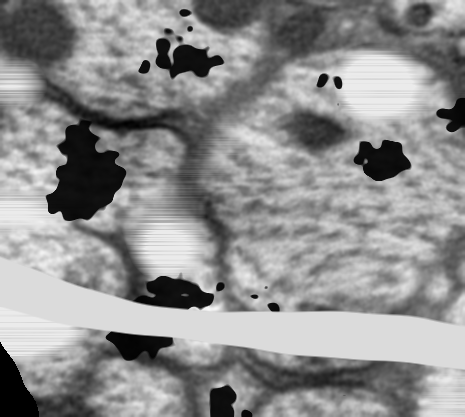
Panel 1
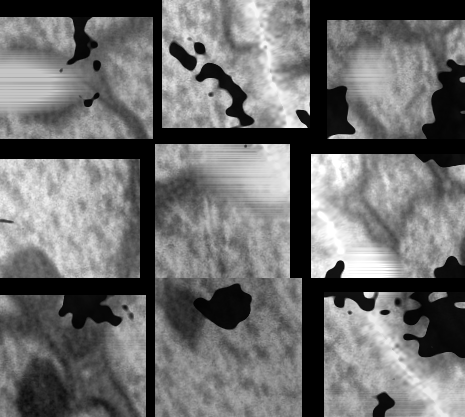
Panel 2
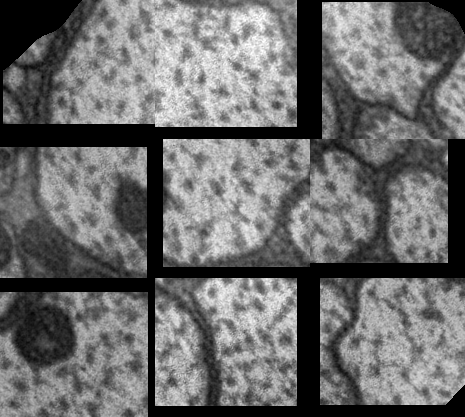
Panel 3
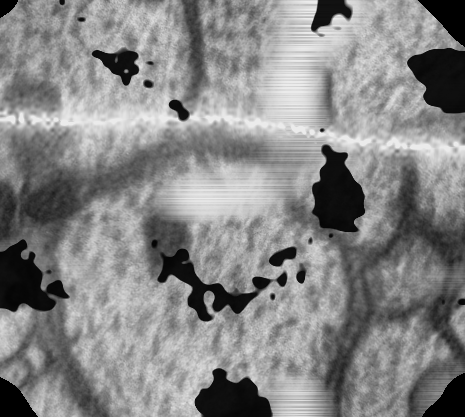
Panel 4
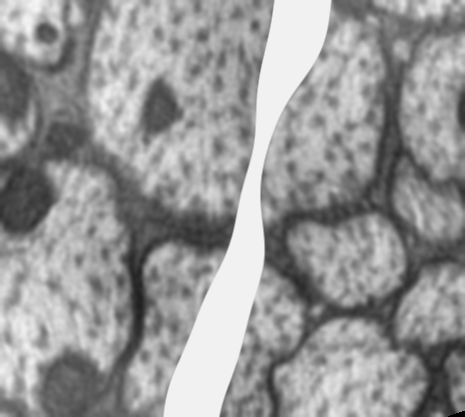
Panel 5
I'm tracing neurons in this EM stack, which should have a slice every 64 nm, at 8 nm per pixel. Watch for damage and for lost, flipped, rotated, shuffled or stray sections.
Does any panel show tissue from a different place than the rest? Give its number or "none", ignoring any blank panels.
none

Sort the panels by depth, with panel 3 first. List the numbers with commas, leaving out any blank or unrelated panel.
3, 4, 1, 2, 5

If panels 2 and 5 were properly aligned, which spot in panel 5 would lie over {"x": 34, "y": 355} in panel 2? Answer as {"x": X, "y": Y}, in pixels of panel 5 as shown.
{"x": 13, "y": 138}

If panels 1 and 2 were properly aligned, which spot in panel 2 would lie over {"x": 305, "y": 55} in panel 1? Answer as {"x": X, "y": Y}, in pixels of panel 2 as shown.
{"x": 102, "y": 336}

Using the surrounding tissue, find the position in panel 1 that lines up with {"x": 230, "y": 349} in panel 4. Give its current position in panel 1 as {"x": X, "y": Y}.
{"x": 378, "y": 219}

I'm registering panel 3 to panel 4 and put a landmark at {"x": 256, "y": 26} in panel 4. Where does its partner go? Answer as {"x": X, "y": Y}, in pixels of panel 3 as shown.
{"x": 273, "y": 364}

